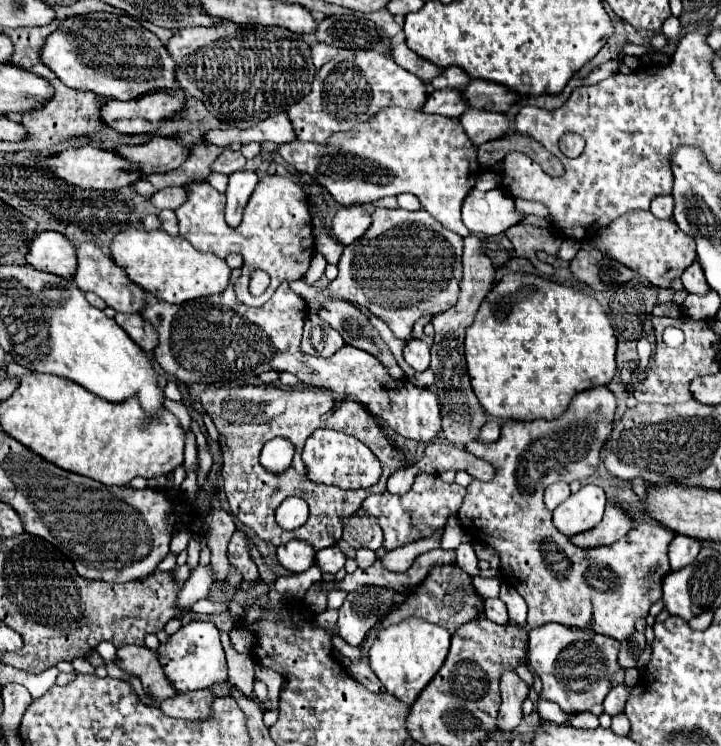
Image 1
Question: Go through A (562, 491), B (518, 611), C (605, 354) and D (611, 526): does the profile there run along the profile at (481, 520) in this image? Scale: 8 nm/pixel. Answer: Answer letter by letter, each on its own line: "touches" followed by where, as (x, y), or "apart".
A: touches (544, 490)
B: touches (520, 595)
C: touches (562, 412)
D: touches (601, 545)

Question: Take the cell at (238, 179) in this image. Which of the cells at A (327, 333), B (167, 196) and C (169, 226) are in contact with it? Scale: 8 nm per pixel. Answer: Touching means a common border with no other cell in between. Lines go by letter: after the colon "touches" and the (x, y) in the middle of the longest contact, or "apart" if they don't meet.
A: apart
B: apart
C: apart

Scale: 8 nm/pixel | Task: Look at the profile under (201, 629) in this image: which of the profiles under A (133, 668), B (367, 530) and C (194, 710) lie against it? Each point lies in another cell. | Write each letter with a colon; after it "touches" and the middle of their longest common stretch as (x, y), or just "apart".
A: touches (164, 672)
B: apart
C: touches (192, 690)

